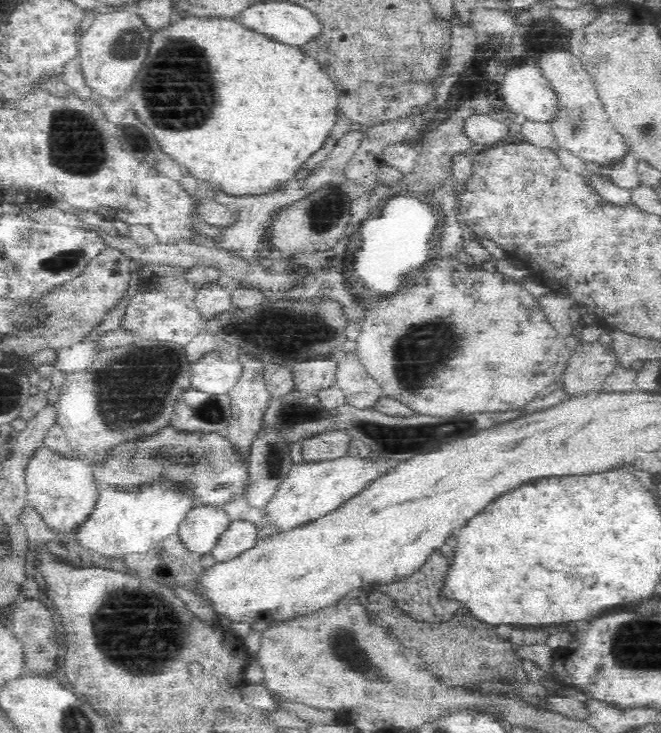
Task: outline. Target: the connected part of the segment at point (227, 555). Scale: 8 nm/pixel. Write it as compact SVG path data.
M236 520L230 524L230 528L218 540L218 544L214 546L211 557L217 564L224 564L240 557L250 548L254 548L260 540L258 540L258 527L250 521Z

